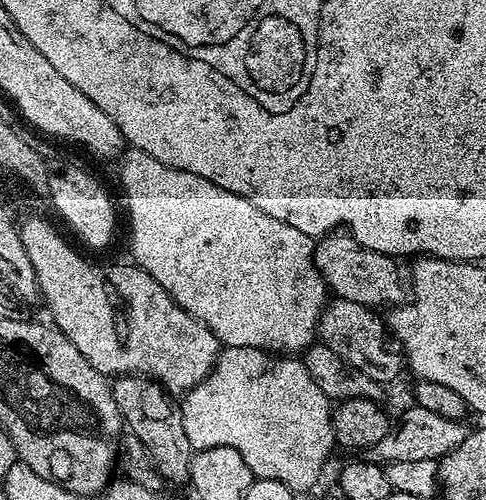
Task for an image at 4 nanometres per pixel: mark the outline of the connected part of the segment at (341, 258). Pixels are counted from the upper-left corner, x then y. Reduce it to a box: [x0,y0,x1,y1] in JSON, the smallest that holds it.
[313,231,407,307]

